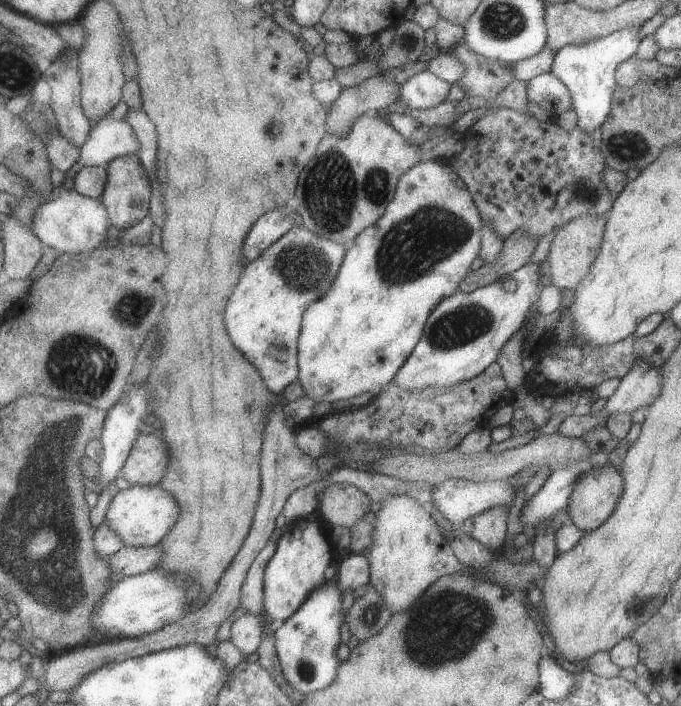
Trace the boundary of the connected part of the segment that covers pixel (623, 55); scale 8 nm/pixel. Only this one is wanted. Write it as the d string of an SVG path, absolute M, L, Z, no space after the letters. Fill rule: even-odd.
M627 26L613 34L588 41L579 46L565 45L555 53L550 74L565 84L571 96L571 106L577 116L579 128L585 134L591 134L600 128L609 113L612 95L616 88L615 68L621 62L631 59L641 42L640 26Z

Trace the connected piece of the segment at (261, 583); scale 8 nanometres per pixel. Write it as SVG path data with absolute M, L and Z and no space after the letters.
M277 541L268 543L253 562L243 586L241 607L245 608L247 613L255 614L257 617L265 613L265 572L271 558L276 554L276 547Z

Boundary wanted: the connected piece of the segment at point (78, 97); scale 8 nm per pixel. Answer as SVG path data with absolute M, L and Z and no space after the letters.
M68 46L67 52L63 52L55 62L51 63L46 81L52 89L50 103L57 116L58 132L67 140L71 140L75 146L82 148L91 135L93 123L82 108L82 75L79 74L79 54L78 50Z

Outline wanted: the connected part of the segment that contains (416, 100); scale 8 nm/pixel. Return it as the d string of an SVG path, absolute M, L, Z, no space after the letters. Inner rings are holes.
M426 71L409 78L402 87L403 103L408 109L426 110L447 100L451 84Z

